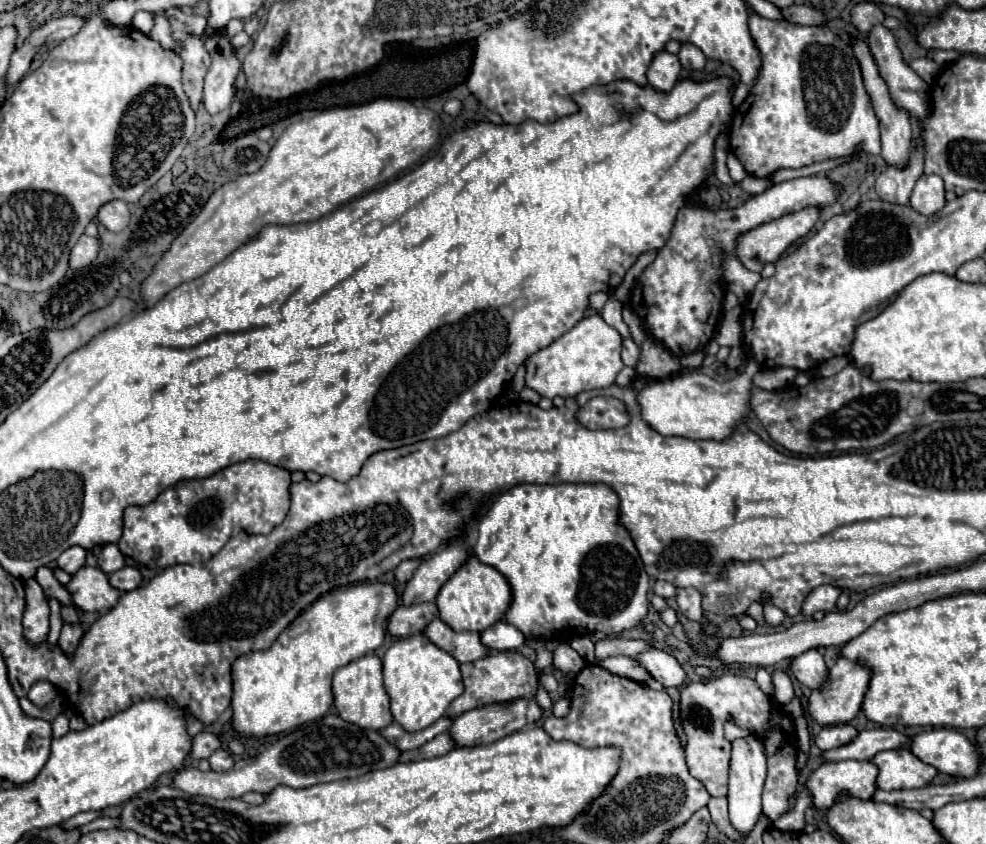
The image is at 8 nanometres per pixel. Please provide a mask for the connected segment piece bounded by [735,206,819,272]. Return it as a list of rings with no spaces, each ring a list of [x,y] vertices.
[[[803,208],[799,212],[793,212],[793,214],[787,214],[787,216],[781,216],[777,220],[771,220],[767,224],[761,224],[741,236],[737,236],[737,244],[735,244],[735,254],[737,258],[741,260],[741,264],[745,264],[745,268],[753,270],[753,272],[761,272],[765,264],[769,262],[777,262],[779,256],[791,246],[795,244],[799,238],[803,238],[817,222],[819,218],[819,208]]]

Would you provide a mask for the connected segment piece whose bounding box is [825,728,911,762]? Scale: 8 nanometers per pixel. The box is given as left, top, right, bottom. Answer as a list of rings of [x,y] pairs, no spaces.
[[[873,728],[859,732],[857,738],[841,748],[825,752],[825,760],[871,760],[877,752],[881,750],[897,750],[897,748],[907,748],[911,746],[911,738],[891,730],[891,728]]]

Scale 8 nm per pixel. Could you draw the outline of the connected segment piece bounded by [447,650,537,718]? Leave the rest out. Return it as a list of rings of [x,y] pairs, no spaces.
[[[497,652],[495,656],[487,656],[475,662],[461,664],[463,672],[463,682],[465,682],[465,692],[455,698],[449,706],[447,716],[457,718],[459,714],[485,706],[485,704],[495,704],[495,702],[509,702],[515,698],[531,698],[537,692],[537,676],[535,676],[535,666],[531,660],[521,656],[519,652]]]

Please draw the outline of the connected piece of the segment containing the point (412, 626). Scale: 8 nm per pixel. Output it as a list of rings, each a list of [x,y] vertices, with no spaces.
[[[423,602],[415,606],[397,606],[389,620],[389,634],[391,636],[411,636],[423,632],[431,620],[437,618],[437,604]]]

